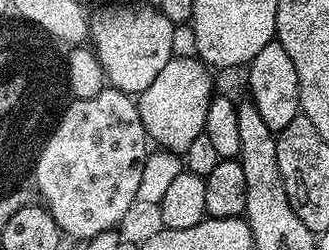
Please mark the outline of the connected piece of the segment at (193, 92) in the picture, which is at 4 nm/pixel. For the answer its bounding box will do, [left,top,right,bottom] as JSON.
[137,56,215,155]

